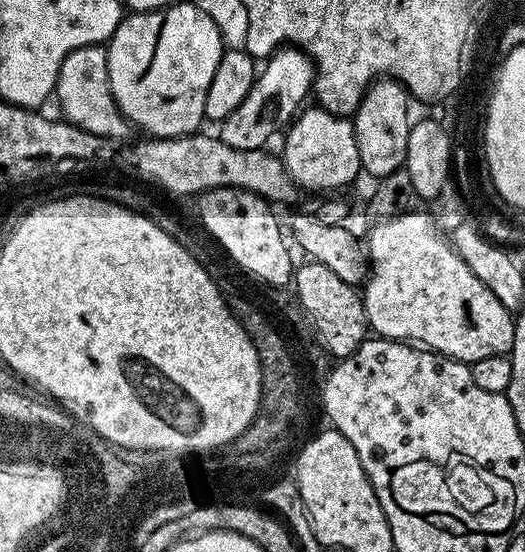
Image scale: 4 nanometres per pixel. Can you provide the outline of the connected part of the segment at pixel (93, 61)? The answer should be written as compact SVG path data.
M103 45L77 47L77 51L69 51L69 55L65 55L53 97L59 100L62 120L68 125L76 125L79 129L84 129L86 125L129 125L111 93L107 50Z

